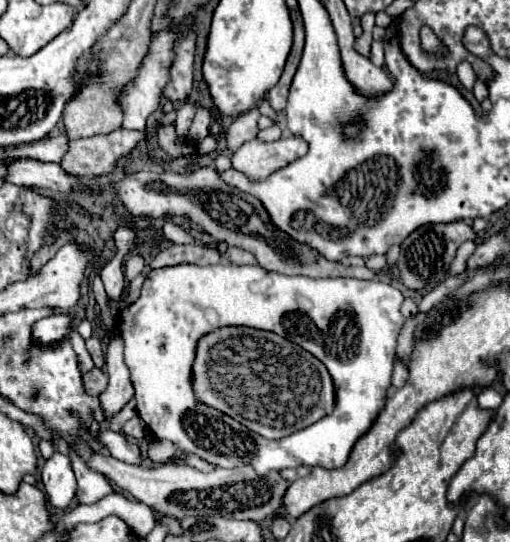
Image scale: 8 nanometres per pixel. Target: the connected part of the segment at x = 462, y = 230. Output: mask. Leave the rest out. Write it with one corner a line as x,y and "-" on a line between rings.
457,221
457,223
439,223
439,225
423,225
415,229
403,243
401,243
401,253
397,261
397,269
401,273
401,281
409,289
423,289
431,287
445,281
447,271
451,261
455,259
455,253
459,245
467,239
475,239
477,233
471,229
471,223
467,221

